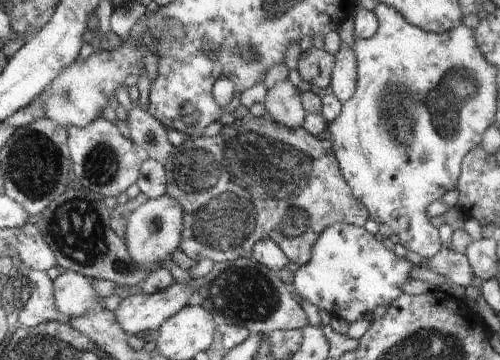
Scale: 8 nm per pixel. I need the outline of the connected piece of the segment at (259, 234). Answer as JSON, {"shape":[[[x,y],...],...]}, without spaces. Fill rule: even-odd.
{"shape":[[[248,114],[243,120],[236,121],[236,124],[224,125],[224,130],[216,137],[204,137],[203,135],[195,139],[187,137],[180,146],[175,146],[174,150],[168,154],[164,166],[166,195],[179,202],[182,210],[185,211],[184,232],[181,234],[180,248],[188,258],[192,258],[196,262],[208,260],[209,258],[210,260],[214,260],[215,263],[233,263],[236,258],[250,258],[252,249],[257,242],[261,238],[270,238],[286,254],[289,262],[294,262],[294,264],[298,264],[301,267],[312,260],[314,242],[318,241],[318,238],[329,226],[346,222],[346,224],[363,227],[369,218],[369,211],[366,210],[364,204],[353,194],[352,187],[346,182],[344,175],[341,173],[340,164],[337,162],[337,157],[334,154],[333,142],[330,142],[327,135],[314,136],[306,132],[304,127],[296,128],[296,130],[286,128],[286,126],[274,122],[274,119],[270,118],[268,114],[260,117]]]}

